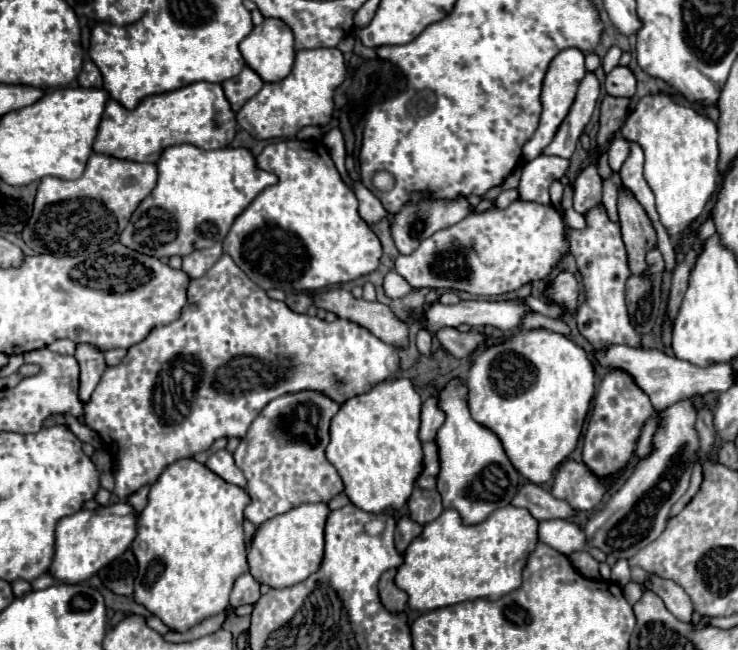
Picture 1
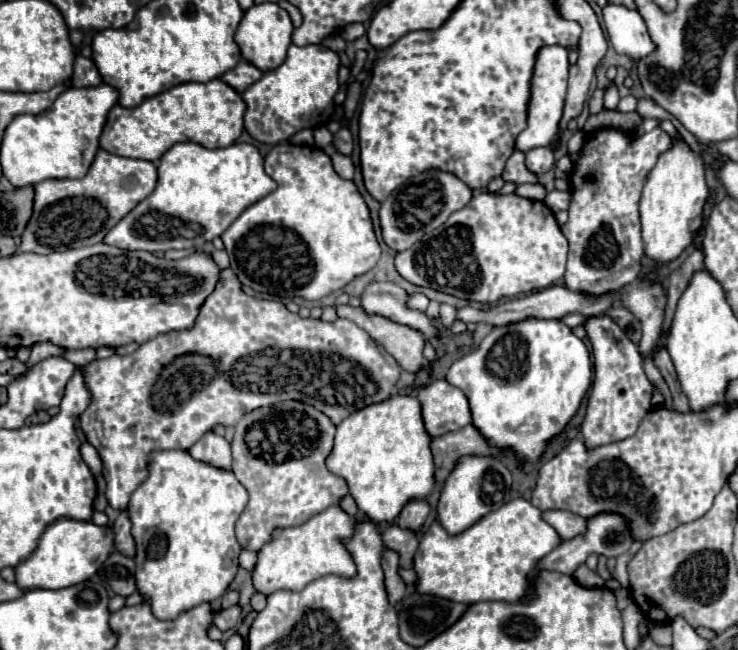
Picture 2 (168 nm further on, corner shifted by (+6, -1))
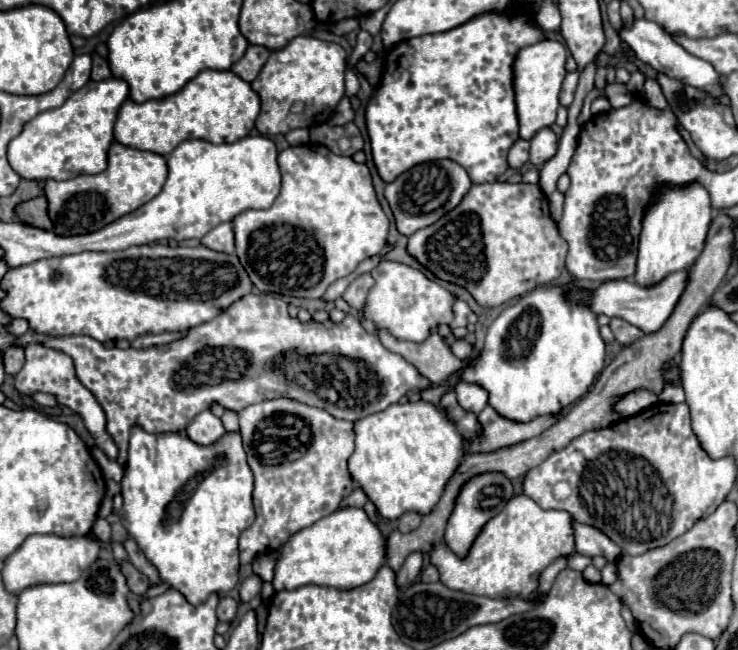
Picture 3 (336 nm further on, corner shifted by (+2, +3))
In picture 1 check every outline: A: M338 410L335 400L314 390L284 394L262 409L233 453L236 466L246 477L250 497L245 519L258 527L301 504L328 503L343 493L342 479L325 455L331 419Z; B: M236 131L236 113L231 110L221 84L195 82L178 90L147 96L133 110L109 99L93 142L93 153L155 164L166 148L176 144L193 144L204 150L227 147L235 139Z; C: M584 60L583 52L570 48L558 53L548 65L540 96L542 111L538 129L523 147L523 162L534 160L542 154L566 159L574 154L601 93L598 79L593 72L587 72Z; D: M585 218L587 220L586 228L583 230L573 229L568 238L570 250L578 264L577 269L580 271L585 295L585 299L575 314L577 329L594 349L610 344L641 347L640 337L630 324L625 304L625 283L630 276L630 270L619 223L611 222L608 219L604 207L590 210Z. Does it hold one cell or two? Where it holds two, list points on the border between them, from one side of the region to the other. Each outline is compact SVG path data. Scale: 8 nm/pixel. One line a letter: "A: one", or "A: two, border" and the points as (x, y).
A: one
B: one
C: two, border (587, 72), (578, 84), (571, 106), (553, 137), (543, 148), (542, 153)
D: one

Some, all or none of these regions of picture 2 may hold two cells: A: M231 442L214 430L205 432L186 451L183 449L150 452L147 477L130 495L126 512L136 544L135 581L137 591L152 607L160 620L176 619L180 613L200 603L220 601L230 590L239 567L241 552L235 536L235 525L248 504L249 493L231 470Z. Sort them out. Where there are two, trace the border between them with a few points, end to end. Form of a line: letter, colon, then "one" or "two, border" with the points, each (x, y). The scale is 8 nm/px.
A: two, border (187, 450), (197, 460), (203, 460), (215, 466), (230, 469)

